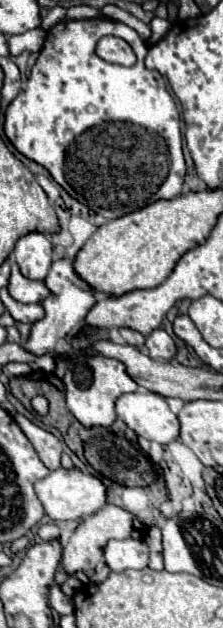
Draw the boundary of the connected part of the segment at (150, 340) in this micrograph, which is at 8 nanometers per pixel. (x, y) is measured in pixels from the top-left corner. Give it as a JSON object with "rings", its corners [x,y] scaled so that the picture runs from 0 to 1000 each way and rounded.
{"rings":[[[731,522],[686,525],[659,535],[650,551],[668,554],[668,567],[686,573],[776,573],[776,567],[794,564],[794,554],[776,548],[776,538]]]}

